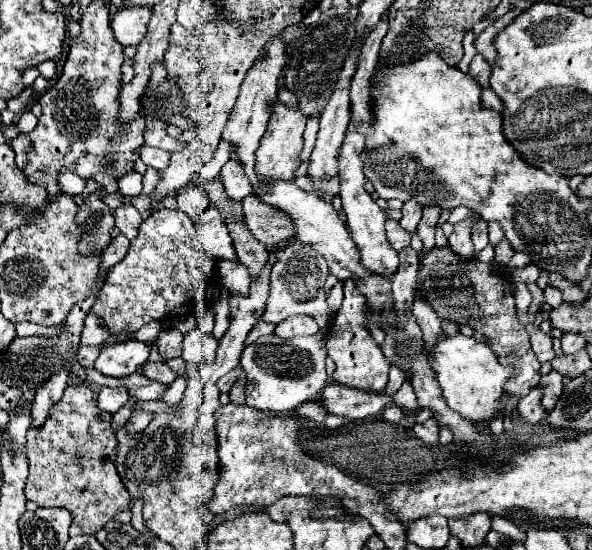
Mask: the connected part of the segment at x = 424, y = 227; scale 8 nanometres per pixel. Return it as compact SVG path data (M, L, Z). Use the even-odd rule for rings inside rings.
M426 207L424 209L424 215L418 223L418 229L416 229L416 235L422 239L424 247L422 251L418 253L420 259L434 249L434 229L436 229L436 223L438 223L438 217L440 217L440 207Z

